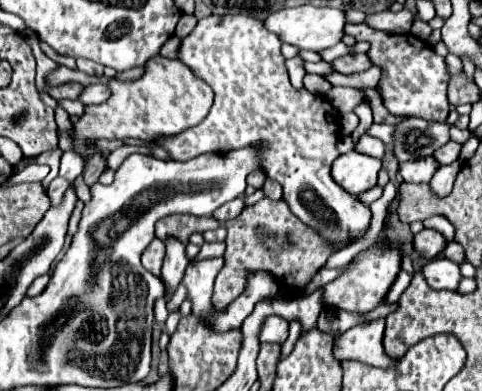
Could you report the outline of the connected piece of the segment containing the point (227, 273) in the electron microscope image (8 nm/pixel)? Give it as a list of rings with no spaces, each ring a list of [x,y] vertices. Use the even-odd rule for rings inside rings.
[[[263,197],[259,203],[245,207],[239,217],[227,221],[225,227],[227,227],[225,265],[215,279],[215,291],[213,291],[213,305],[217,309],[227,307],[245,289],[247,273],[257,269],[271,273],[283,285],[283,289],[289,291],[291,297],[295,297],[333,253],[313,229],[303,225],[289,211],[283,199],[273,201],[269,197]]]

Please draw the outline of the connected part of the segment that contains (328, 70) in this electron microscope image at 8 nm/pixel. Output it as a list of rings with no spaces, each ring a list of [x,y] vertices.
[[[325,61],[305,63],[305,69],[307,69],[307,73],[321,73],[321,75],[331,75],[331,73],[335,73],[335,69],[331,67],[331,63],[325,63]]]

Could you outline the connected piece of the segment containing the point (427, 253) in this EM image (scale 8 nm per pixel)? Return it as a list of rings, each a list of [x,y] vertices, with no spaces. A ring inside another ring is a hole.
[[[421,229],[421,231],[415,233],[415,237],[413,237],[413,249],[415,249],[421,257],[425,257],[425,259],[437,257],[437,255],[443,251],[445,243],[447,243],[445,237],[443,237],[441,233],[433,231],[433,229]]]

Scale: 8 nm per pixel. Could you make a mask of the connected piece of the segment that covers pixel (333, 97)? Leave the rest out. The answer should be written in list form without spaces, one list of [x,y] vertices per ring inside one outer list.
[[[336,86],[327,93],[327,99],[331,101],[334,107],[340,113],[349,113],[353,111],[353,107],[363,99],[367,97],[365,91],[359,91],[359,89],[353,89],[353,87]]]

